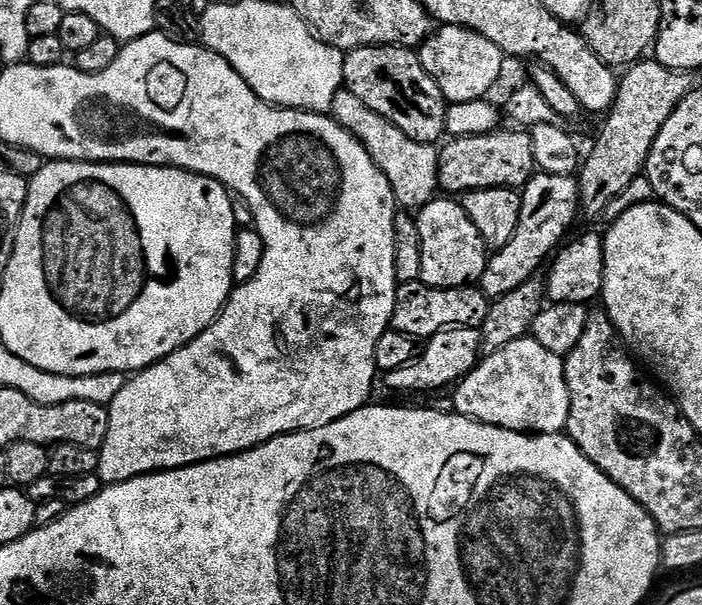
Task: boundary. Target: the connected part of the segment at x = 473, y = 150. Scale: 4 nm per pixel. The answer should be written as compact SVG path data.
M495 130L477 136L452 136L445 148L439 149L438 182L448 194L463 194L487 188L523 189L532 181L538 169L534 162L531 135L524 130Z

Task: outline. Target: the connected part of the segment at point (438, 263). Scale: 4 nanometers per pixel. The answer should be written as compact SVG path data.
M443 198L431 200L426 207L415 213L418 238L422 242L422 270L419 283L429 284L431 288L462 288L475 285L488 265L489 249L484 247L484 239L482 234L478 234L478 226L470 222L459 199L444 199L448 200L443 200Z

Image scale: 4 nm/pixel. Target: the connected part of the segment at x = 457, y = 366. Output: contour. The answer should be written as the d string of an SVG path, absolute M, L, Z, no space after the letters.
M447 328L445 332L431 337L423 345L414 362L398 370L383 373L382 384L396 392L436 392L439 388L451 389L476 369L482 359L479 328Z

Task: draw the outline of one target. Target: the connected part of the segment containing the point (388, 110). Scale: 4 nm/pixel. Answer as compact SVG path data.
M399 46L352 49L344 57L344 88L362 98L374 114L382 114L382 118L394 122L406 138L436 144L439 136L445 135L449 105L413 49Z

